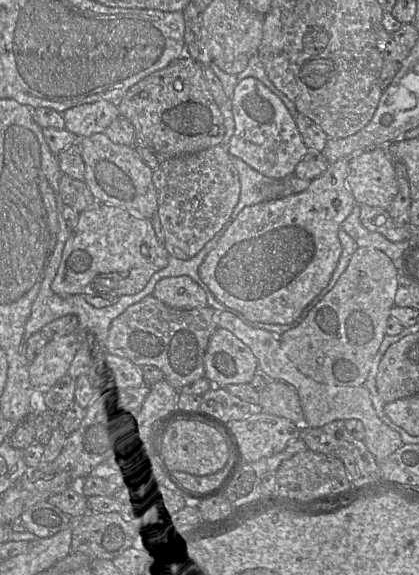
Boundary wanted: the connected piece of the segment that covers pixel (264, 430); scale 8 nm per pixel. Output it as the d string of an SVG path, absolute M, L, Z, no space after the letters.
M256 408L244 419L228 423L240 446L242 462L255 462L280 453L291 440L299 438L301 427Z

